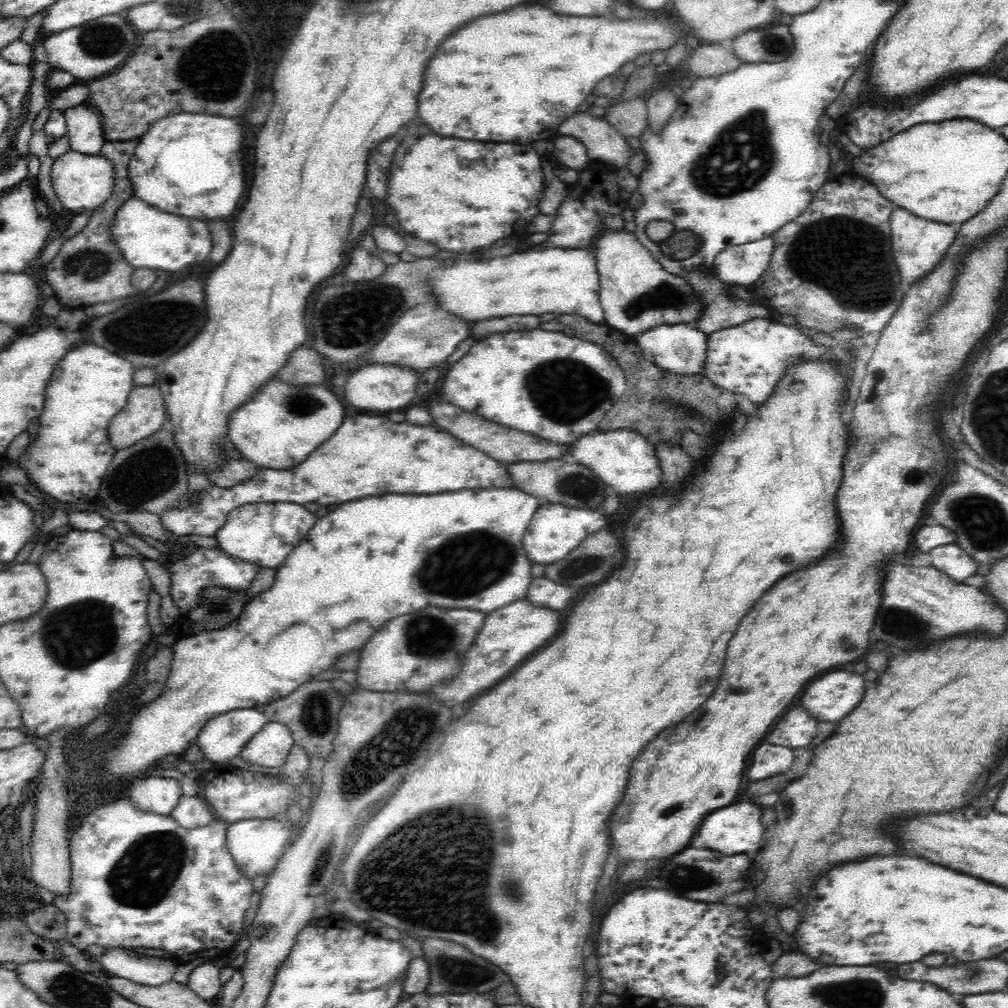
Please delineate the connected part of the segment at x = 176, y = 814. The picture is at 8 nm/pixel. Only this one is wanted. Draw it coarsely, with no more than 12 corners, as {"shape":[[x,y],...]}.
{"shape":[[182,795],[170,815],[187,829],[206,826],[213,812],[202,800]]}

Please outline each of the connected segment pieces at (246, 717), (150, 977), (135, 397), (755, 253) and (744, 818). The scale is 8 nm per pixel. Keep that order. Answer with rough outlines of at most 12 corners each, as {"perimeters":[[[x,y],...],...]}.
{"perimeters":[[[255,708],[228,710],[194,742],[216,766],[239,756],[267,723]],[[104,946],[104,974],[159,987],[177,963],[124,946]],[[156,385],[130,391],[108,423],[114,452],[166,430]],[[772,237],[727,246],[712,272],[752,286],[769,267]],[[748,802],[712,812],[698,834],[726,856],[764,844],[762,812]]]}

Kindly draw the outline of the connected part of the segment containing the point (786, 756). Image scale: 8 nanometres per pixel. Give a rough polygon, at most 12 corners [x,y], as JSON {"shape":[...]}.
{"shape":[[764,742],[754,750],[750,780],[784,774],[794,750]]}

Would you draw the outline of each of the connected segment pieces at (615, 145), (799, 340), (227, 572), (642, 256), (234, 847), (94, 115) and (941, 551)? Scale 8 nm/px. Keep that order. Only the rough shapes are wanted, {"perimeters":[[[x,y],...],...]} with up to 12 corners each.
{"perimeters":[[[587,113],[557,134],[585,144],[593,163],[626,168],[634,148],[606,119]],[[766,318],[708,335],[705,376],[764,404],[802,360],[836,362],[844,401],[854,352]],[[219,548],[169,558],[181,614],[206,586],[244,592],[261,569]],[[625,230],[596,240],[608,326],[693,325],[701,296]],[[272,818],[242,819],[224,848],[250,881],[267,878],[294,838]],[[86,102],[63,112],[70,146],[100,154],[102,113]],[[956,543],[930,550],[931,565],[960,582],[977,574],[976,561]]]}

